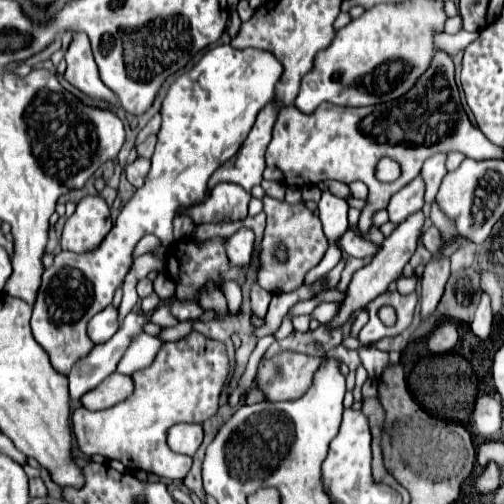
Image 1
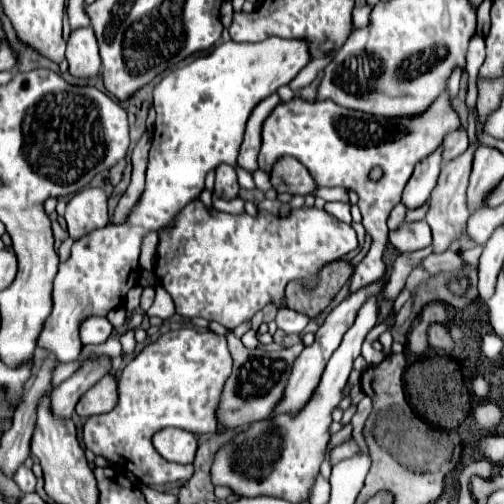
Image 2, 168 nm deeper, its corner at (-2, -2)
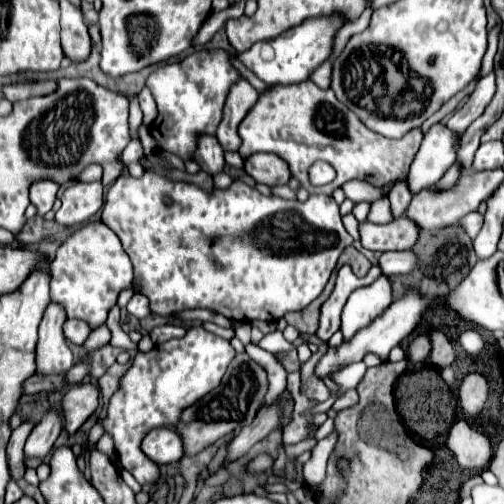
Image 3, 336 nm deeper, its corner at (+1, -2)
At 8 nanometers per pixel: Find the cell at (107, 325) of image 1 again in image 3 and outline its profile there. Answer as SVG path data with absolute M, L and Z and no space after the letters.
M67 319L67 321L63 323L63 335L65 335L71 343L75 343L75 345L83 345L89 333L91 333L89 325L83 323L83 321L79 321L79 319Z

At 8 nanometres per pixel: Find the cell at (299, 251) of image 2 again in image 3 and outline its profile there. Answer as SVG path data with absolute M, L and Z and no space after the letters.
M147 171L143 177L139 177L139 179L135 179L135 177L131 177L131 175L121 175L121 177L119 177L111 187L109 187L107 197L105 197L105 205L103 205L103 213L101 213L101 221L103 221L107 227L111 227L111 229L119 235L119 239L121 239L121 243L123 243L123 247L125 247L125 251L127 251L131 263L133 263L133 273L135 273L135 279L133 279L133 281L135 281L135 285L137 285L137 293L145 295L145 297L149 299L149 309L151 309L151 313L161 315L161 317L169 317L169 315L173 315L173 313L177 313L177 311L183 311L183 309L211 309L211 311L215 311L215 313L225 315L227 319L239 319L239 321L255 321L255 319L259 319L259 321L277 321L277 319L281 319L281 317L283 317L285 313L289 313L289 311L301 311L301 309L305 309L311 301L315 301L315 299L321 295L321 291L325 289L325 285L327 285L327 281L329 281L329 277L331 277L331 271L333 271L335 265L337 265L339 255L343 253L345 247L349 247L349 245L353 243L353 237L345 231L345 227L343 227L343 223L341 223L339 205L337 205L337 203L333 201L333 197L329 197L329 195L309 195L309 199L307 199L305 203L301 203L301 201L289 201L289 199L275 197L275 195L265 197L265 195L261 195L257 189L245 185L243 181L233 181L227 189L205 191L205 189L193 185L193 183L185 183L185 181L169 181L169 179L165 179L165 177L157 175L157 173L149 173L149 171Z

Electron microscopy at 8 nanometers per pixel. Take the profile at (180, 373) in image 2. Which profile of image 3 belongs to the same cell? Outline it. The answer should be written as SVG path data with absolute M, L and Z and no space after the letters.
M195 325L183 339L171 339L155 345L149 353L137 353L129 371L121 379L117 393L109 401L107 417L101 421L105 431L115 439L115 451L121 457L121 467L127 469L141 485L155 483L159 467L141 451L141 441L155 427L173 427L185 407L213 391L233 361L235 349L229 341L209 333L203 325Z

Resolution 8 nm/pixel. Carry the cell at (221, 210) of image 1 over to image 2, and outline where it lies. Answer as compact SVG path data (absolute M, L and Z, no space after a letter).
M220 165L216 169L216 187L214 187L214 195L220 199L236 199L240 191L238 185L238 175L234 167L228 165Z

